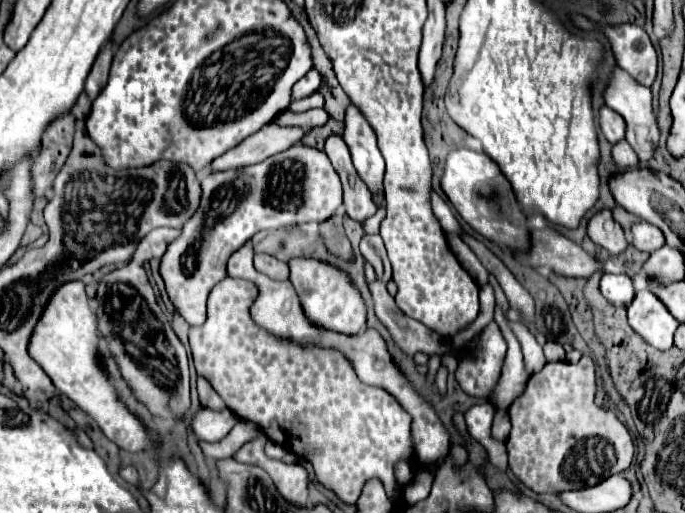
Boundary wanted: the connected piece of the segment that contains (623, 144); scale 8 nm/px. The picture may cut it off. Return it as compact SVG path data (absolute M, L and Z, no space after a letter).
M625 139L613 145L613 159L615 159L615 163L617 163L619 167L623 167L623 169L627 169L627 167L637 167L637 165L639 165L639 159L637 159L635 151L631 149L631 145L629 145Z

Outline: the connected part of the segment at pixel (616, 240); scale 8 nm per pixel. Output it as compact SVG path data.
M601 209L587 221L587 233L591 241L599 247L605 247L611 255L619 255L627 249L627 239L621 225L613 219L611 209Z

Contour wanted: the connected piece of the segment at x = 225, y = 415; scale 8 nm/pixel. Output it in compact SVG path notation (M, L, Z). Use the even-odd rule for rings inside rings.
M201 409L197 413L197 417L193 419L193 431L203 441L217 442L233 429L235 423L237 423L237 417L229 409L225 409L221 413Z

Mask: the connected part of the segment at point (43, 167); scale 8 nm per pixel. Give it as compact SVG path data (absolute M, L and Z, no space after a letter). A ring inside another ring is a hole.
M65 113L49 123L41 137L39 155L33 157L33 191L35 197L43 197L45 189L53 185L55 173L63 167L75 133L75 117L73 113Z

